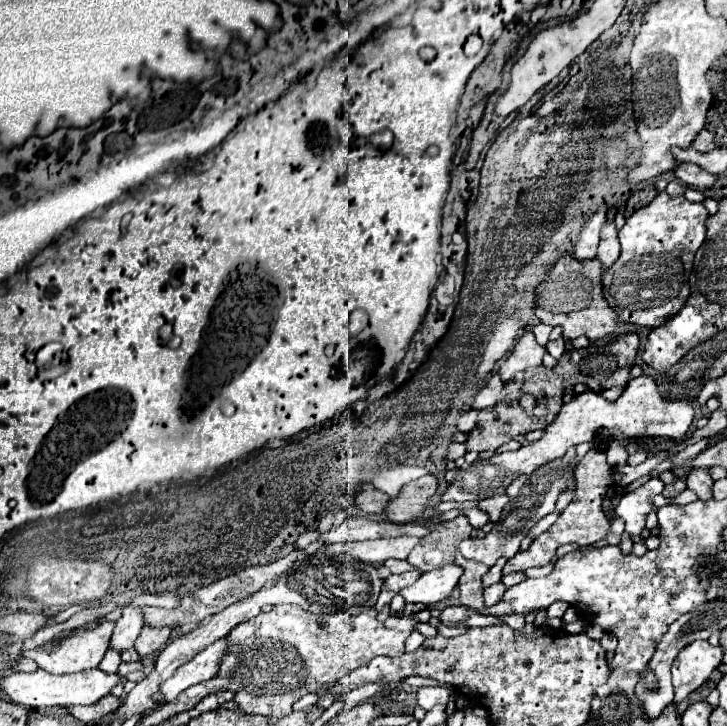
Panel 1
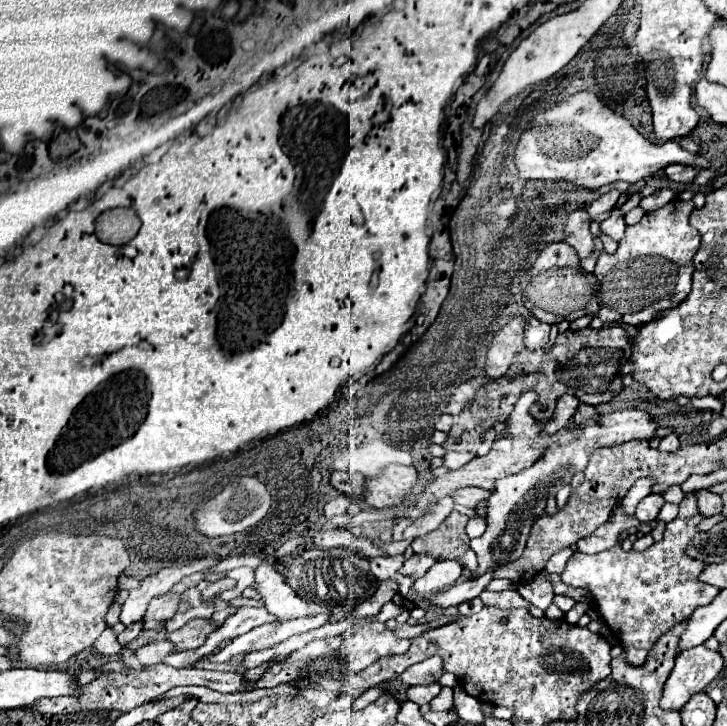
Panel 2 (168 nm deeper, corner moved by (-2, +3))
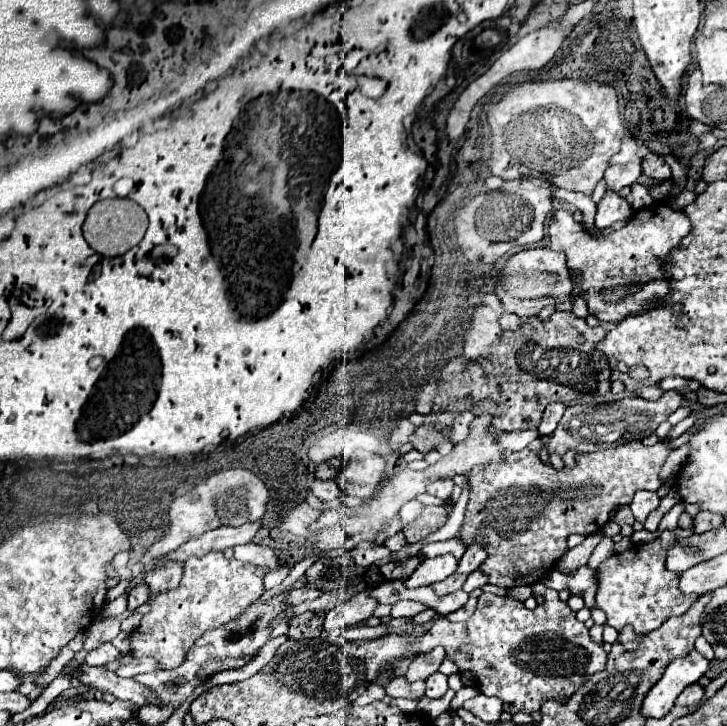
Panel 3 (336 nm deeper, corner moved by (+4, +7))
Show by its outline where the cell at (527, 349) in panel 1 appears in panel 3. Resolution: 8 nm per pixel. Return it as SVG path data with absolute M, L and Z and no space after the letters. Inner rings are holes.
M492 293L486 295L480 307L472 315L472 325L466 331L466 341L464 341L464 355L472 361L480 359L486 355L494 343L500 341L502 327L498 323L500 315L504 313L504 307L500 299Z

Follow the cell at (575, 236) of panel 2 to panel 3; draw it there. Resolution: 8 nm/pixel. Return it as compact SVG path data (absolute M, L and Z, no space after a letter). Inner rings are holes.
M656 203L646 209L636 211L630 221L610 235L592 237L582 223L574 221L574 213L568 209L558 209L548 227L550 249L566 253L568 269L580 269L584 275L582 287L576 287L576 295L582 291L586 295L588 311L598 321L622 321L626 317L648 313L650 303L658 303L670 293L670 281L664 285L628 285L628 283L648 283L652 279L662 279L670 265L670 251L678 247L682 237L690 233L690 221L684 211L672 209L668 203Z

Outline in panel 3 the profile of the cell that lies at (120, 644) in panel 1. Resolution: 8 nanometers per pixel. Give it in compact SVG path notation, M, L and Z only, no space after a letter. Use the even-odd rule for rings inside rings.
M244 523L240 527L218 527L214 531L208 531L188 543L184 543L182 547L178 547L174 553L166 553L166 557L160 557L154 561L154 565L148 565L138 577L134 577L130 581L130 585L126 587L124 595L128 597L130 591L140 585L144 579L146 579L146 573L150 573L152 569L158 569L166 563L172 563L172 561L178 561L178 563L184 563L188 557L202 557L210 551L224 551L228 547L236 547L236 545L244 545L244 543L250 543L256 529L260 527L260 523Z

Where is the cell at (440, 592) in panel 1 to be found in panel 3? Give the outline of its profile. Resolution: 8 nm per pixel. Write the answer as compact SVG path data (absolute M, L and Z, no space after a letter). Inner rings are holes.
M440 555L434 559L424 559L416 571L404 581L406 587L414 589L414 587L424 587L424 585L432 585L438 583L442 579L446 579L448 575L452 575L458 567L458 561L454 555Z

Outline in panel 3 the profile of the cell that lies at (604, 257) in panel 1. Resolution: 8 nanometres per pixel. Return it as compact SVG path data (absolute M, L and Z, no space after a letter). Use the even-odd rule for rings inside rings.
M606 191L604 199L598 205L594 223L598 229L606 229L606 227L612 227L616 221L628 219L630 213L632 213L632 207L626 203L626 199L622 199L614 191Z

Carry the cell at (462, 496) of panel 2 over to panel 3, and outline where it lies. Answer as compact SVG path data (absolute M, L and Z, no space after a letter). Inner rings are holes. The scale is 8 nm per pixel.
M452 479L434 481L434 483L430 483L430 485L426 487L426 491L428 491L430 495L436 495L436 497L440 497L440 499L444 499L444 501L452 495L452 489L454 489L454 481L452 481Z

